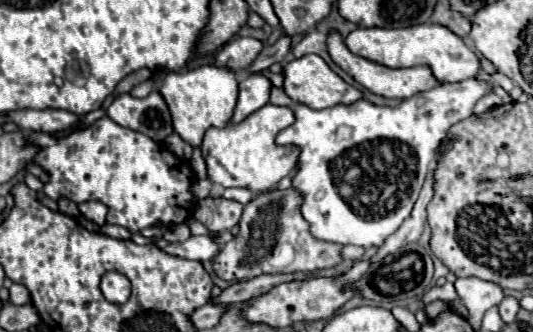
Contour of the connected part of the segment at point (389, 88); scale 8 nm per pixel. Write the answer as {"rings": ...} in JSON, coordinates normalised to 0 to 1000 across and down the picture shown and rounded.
{"rings":[[[617,90],[614,102],[614,157],[621,169],[621,181],[640,199],[655,229],[662,229],[674,253],[681,253],[689,271],[696,271],[700,283],[711,283],[711,289],[722,289],[722,295],[749,295],[749,301],[760,301],[790,271],[805,271],[812,259],[820,259],[820,247],[812,247],[812,223],[805,223],[805,205],[801,199],[779,199],[779,205],[767,205],[767,211],[730,211],[726,199],[715,199],[715,193],[704,193],[704,187],[692,187],[677,169],[666,169],[651,133],[647,133],[647,114],[632,96],[632,90]]]}

